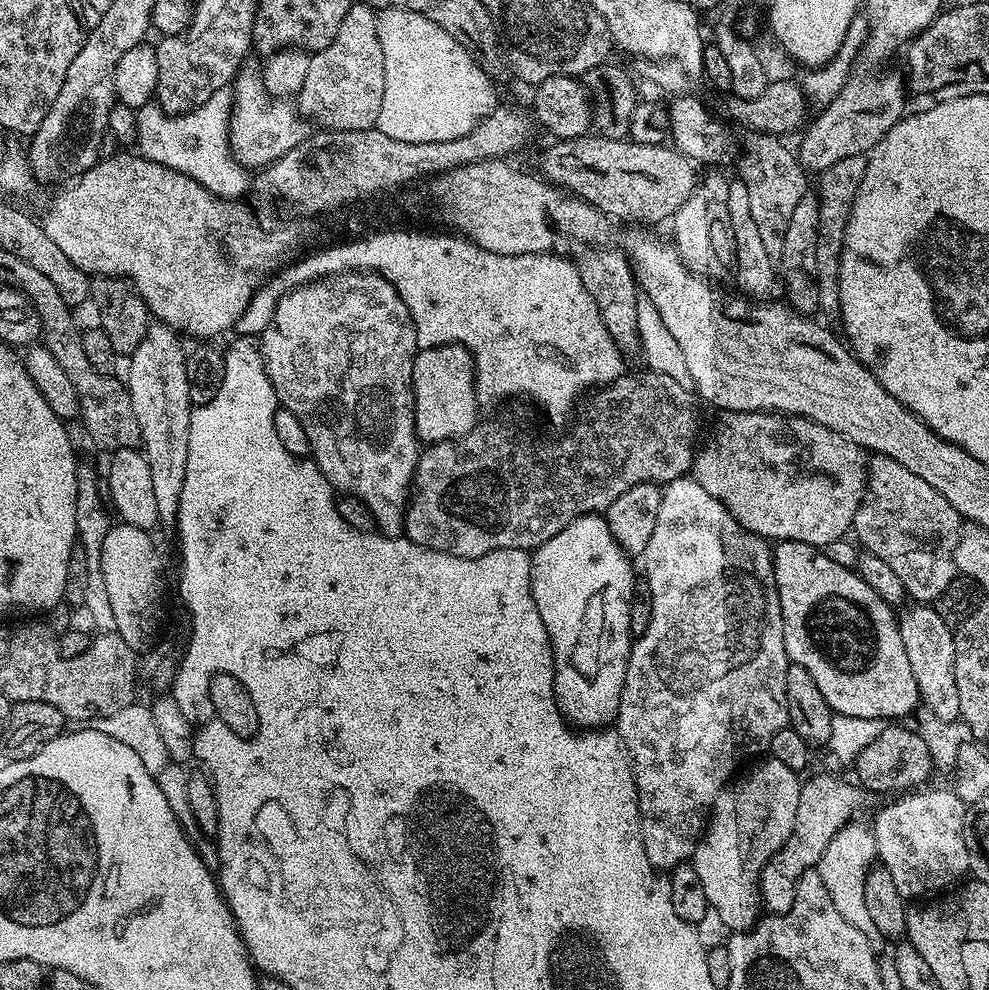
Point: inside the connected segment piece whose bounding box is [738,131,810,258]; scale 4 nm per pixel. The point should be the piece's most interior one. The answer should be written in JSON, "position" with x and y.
{"position":[772,174]}

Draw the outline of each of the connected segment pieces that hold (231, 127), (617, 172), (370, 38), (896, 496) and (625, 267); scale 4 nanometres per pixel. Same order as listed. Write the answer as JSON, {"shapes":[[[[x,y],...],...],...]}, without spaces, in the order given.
{"shapes":[[[[259,71],[237,72],[230,85],[232,93],[232,113],[228,123],[228,145],[232,156],[249,170],[263,170],[273,164],[282,154],[294,150],[309,135],[310,128],[303,119],[298,118],[295,107],[287,104],[287,99],[272,100],[273,93]]],[[[599,134],[552,142],[540,160],[540,168],[549,184],[585,200],[605,217],[638,220],[642,226],[656,226],[652,224],[663,220],[665,223],[691,194],[698,180],[693,161],[675,147],[635,144],[627,138],[611,140]]],[[[353,2],[338,26],[338,34],[334,34],[334,42],[320,52],[311,53],[310,70],[306,70],[304,84],[298,93],[301,117],[333,132],[376,127],[385,87],[382,45],[376,22],[377,13],[367,2]]],[[[876,454],[867,461],[864,498],[854,514],[851,531],[854,536],[856,532],[855,539],[863,551],[878,554],[878,558],[882,558],[882,562],[886,562],[886,566],[890,566],[890,570],[902,578],[905,593],[913,601],[935,602],[940,599],[946,586],[957,579],[956,563],[952,555],[962,531],[962,518],[958,510],[954,510],[954,506],[950,506],[950,502],[946,502],[946,498],[938,494],[930,482],[922,482],[918,474],[910,474],[910,470],[894,462],[894,458]]],[[[578,246],[572,254],[573,264],[582,279],[582,286],[595,300],[600,310],[600,317],[607,328],[607,332],[614,338],[615,346],[626,356],[639,351],[640,336],[637,334],[637,298],[638,288],[632,273],[631,261],[625,253],[604,248],[596,252],[590,246]]]]}

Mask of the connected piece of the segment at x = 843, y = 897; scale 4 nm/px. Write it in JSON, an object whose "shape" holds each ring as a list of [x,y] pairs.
{"shape":[[[849,822],[846,826],[842,826],[834,834],[834,838],[830,838],[830,846],[826,846],[822,854],[818,871],[823,884],[826,885],[826,890],[830,890],[834,910],[838,910],[838,914],[842,914],[842,918],[846,918],[846,922],[850,922],[854,930],[863,934],[866,942],[870,942],[870,950],[880,954],[886,947],[886,941],[882,934],[878,934],[866,907],[866,874],[878,860],[876,843],[871,827],[867,823],[856,823]]]}

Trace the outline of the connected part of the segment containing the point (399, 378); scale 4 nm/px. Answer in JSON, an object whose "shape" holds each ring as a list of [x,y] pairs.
{"shape":[[[339,272],[308,283],[301,283],[293,292],[288,292],[276,304],[272,312],[272,325],[258,339],[260,357],[264,360],[264,369],[276,391],[276,398],[281,409],[284,408],[300,423],[308,444],[312,447],[311,459],[322,470],[322,474],[337,493],[347,494],[351,499],[359,500],[374,521],[375,527],[384,534],[396,534],[404,526],[404,510],[408,507],[410,493],[414,487],[416,463],[422,451],[421,441],[416,434],[414,422],[414,402],[412,401],[412,363],[418,351],[416,331],[410,310],[398,294],[398,290],[387,278],[378,272]]]}

